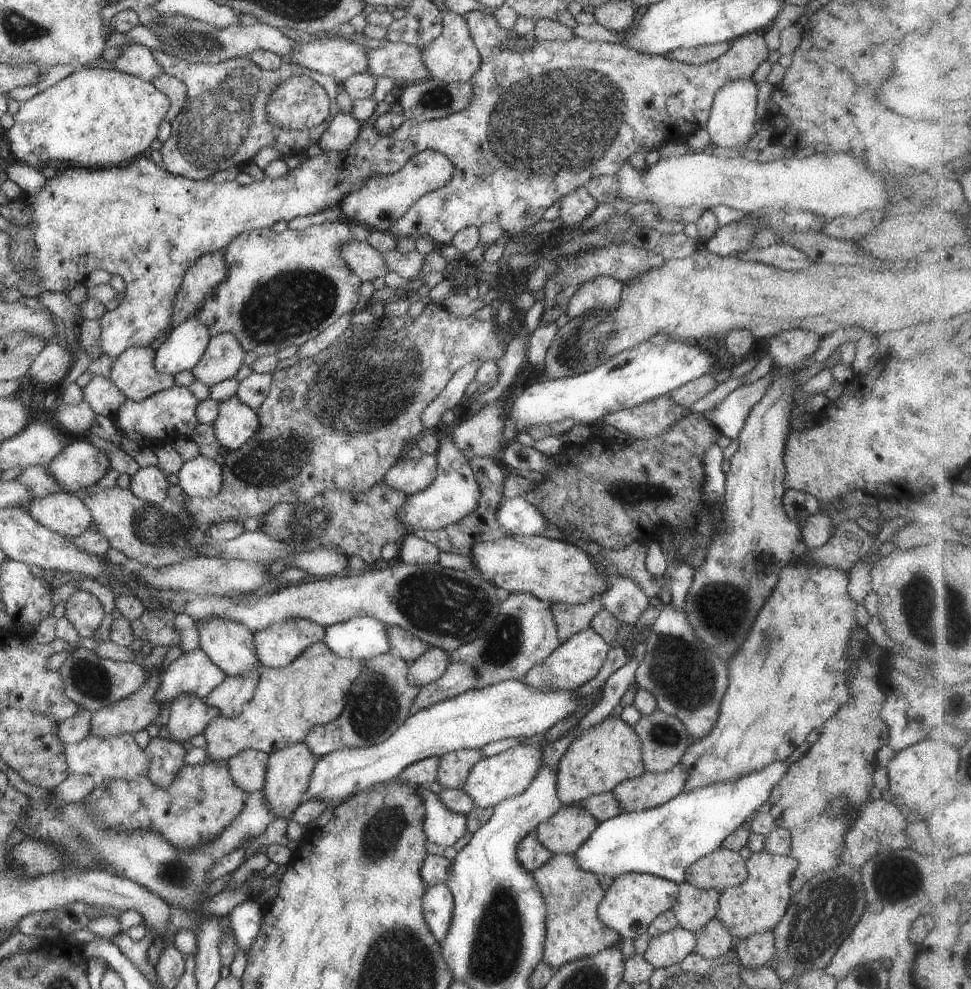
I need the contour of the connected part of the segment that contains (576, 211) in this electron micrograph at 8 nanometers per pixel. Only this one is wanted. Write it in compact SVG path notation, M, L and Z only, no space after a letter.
M582 185L561 198L559 217L566 225L577 228L598 205L599 202Z

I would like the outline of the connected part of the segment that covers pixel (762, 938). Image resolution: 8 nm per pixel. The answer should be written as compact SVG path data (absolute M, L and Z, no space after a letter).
M762 931L740 939L734 946L740 962L750 968L766 966L775 956L775 934L773 931Z

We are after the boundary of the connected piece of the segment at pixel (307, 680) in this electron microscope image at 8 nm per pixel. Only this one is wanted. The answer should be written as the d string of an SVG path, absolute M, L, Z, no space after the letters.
M320 641L305 648L288 666L263 668L253 699L244 705L243 711L232 718L218 714L203 730L210 760L227 761L246 749L270 755L285 746L304 743L312 727L340 716L351 686L364 665L362 660L337 657Z

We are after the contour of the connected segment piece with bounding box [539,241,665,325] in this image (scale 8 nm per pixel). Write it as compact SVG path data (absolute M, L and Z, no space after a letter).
M628 241L581 250L575 255L560 256L555 260L558 270L546 279L545 286L542 289L545 292L545 298L543 299L544 307L539 322L542 325L554 323L560 315L566 314L570 297L577 291L577 288L585 282L595 280L597 276L608 275L616 280L629 283L640 273L660 268L664 261L663 256L654 251L634 246Z

